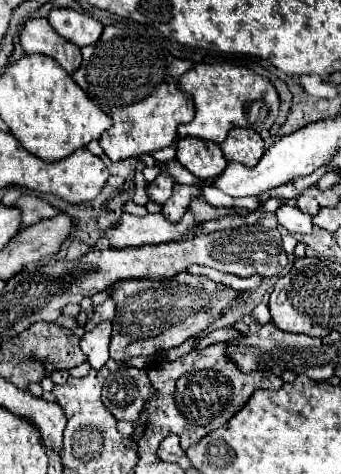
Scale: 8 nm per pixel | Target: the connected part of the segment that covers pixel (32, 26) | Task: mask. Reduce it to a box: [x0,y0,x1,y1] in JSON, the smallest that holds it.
[20,19,82,73]

